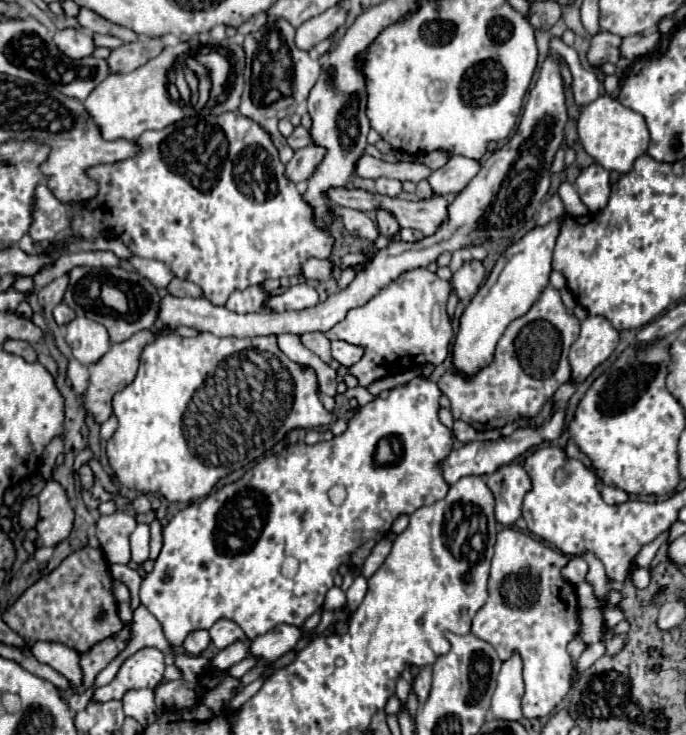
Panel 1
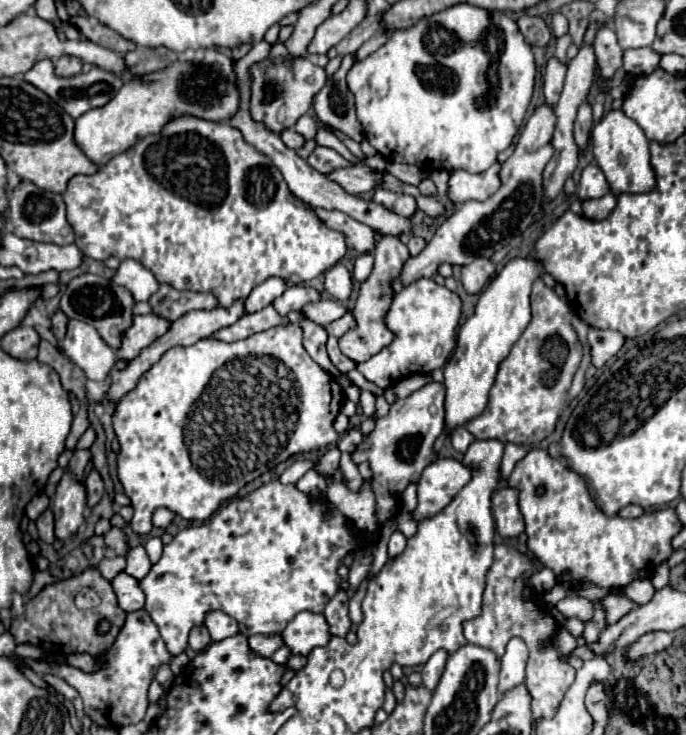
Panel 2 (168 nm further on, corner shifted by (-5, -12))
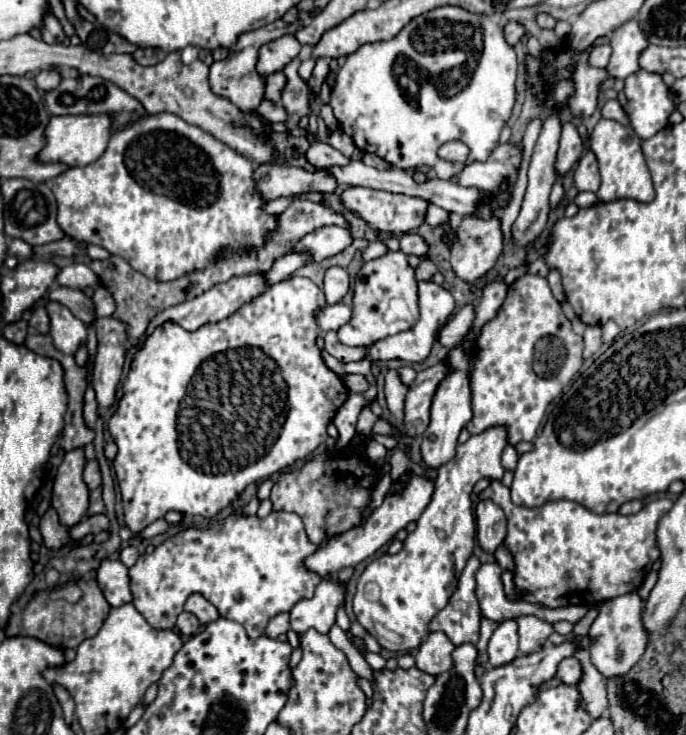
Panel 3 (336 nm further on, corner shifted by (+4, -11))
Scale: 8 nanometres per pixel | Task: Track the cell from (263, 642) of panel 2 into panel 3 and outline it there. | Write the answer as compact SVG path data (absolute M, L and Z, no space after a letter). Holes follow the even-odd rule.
M287 613L273 617L265 627L265 635L269 639L277 639L281 633L287 633L287 631L289 631L289 615Z

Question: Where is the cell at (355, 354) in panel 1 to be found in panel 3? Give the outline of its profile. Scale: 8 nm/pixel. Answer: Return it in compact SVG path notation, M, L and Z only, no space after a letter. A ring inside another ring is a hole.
M387 251L383 257L365 263L357 273L353 285L353 315L351 321L337 331L337 335L343 345L369 347L379 339L411 329L417 319L419 319L419 309L417 309L415 271L413 267L409 267L407 255L403 251ZM393 299L405 301L409 311L389 311Z

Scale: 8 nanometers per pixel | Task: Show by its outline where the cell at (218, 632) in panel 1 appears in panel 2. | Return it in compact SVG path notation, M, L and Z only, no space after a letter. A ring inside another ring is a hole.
M208 612L204 624L206 624L212 640L216 640L216 642L218 642L218 640L224 640L224 638L228 638L228 636L238 634L238 624L236 624L236 620L230 618L230 616L226 616L224 612Z

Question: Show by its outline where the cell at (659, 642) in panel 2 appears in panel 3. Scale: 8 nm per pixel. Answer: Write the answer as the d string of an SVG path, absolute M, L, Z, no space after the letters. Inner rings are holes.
M635 591L619 595L617 599L609 599L601 603L599 615L593 621L589 635L597 635L597 647L593 647L591 653L591 663L595 659L595 667L603 673L603 677L617 677L625 675L645 653L647 643L649 643L649 633L643 625L641 619L641 605L635 605L633 599L641 599Z

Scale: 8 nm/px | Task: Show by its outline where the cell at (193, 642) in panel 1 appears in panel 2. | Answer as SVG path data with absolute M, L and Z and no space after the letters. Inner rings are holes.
M198 626L198 628L192 628L188 644L190 644L190 648L192 648L194 652L202 652L202 650L204 650L204 648L206 648L210 642L212 642L212 638L210 638L210 634L208 634L206 626Z

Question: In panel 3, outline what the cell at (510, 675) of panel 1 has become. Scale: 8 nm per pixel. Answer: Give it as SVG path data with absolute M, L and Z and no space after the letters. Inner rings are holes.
M513 619L499 623L489 647L489 667L503 667L517 657L517 623Z

